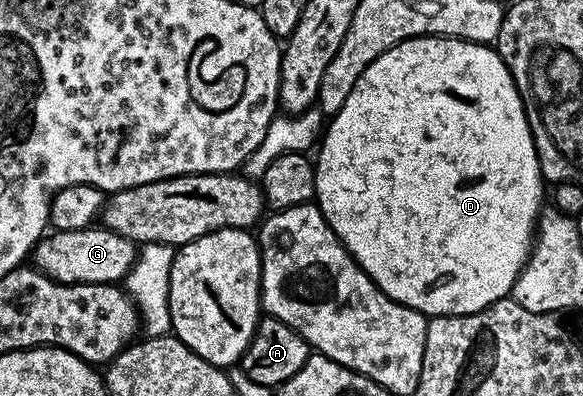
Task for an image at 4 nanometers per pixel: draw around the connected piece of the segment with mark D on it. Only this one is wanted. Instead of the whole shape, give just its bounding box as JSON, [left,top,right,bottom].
[314,36,544,318]

